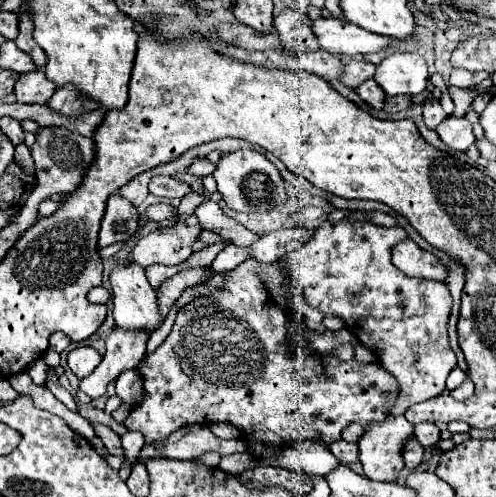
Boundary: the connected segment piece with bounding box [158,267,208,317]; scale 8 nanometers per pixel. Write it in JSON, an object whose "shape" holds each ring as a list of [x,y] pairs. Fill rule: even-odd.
{"shape":[[[198,267],[198,269],[190,269],[190,271],[182,271],[178,275],[174,275],[172,279],[164,281],[160,287],[160,295],[158,295],[158,303],[160,303],[160,315],[166,317],[172,309],[172,305],[178,301],[178,297],[182,295],[182,291],[186,287],[192,287],[194,283],[198,283],[200,279],[204,279],[208,267]]]}

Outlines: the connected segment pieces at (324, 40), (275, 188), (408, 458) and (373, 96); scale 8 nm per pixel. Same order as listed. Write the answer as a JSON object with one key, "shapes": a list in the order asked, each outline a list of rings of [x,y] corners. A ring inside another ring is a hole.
{"shapes":[[[[320,17],[312,21],[312,31],[320,49],[332,55],[370,55],[388,45],[386,37],[366,33],[356,25],[334,17]]],[[[240,149],[234,153],[222,155],[212,175],[218,183],[218,193],[222,195],[224,203],[234,211],[244,211],[244,213],[266,211],[288,199],[282,177],[278,169],[274,167],[274,163],[270,163],[262,153],[252,151],[252,149]]],[[[414,437],[404,443],[404,463],[408,469],[416,469],[422,461],[422,455],[424,455],[424,447],[416,443]]],[[[374,79],[364,81],[364,83],[358,85],[354,91],[356,91],[358,97],[360,97],[366,105],[370,105],[372,109],[382,109],[382,107],[384,107],[384,97],[386,97],[386,95],[384,95],[384,91],[376,85]]]]}

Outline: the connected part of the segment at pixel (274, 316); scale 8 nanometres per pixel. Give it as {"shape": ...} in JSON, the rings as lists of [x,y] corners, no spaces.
{"shape":[[[246,259],[236,269],[222,275],[226,279],[218,289],[214,289],[208,297],[190,301],[178,311],[170,335],[138,365],[138,373],[144,383],[144,401],[134,407],[124,421],[128,431],[140,431],[146,445],[152,445],[156,441],[164,441],[164,437],[188,423],[228,421],[244,433],[246,441],[284,447],[288,443],[296,443],[298,439],[332,443],[340,439],[340,431],[348,423],[357,423],[366,428],[370,423],[384,421],[384,417],[390,415],[386,397],[396,397],[396,393],[400,393],[400,389],[396,389],[396,377],[380,369],[380,363],[376,361],[362,363],[358,359],[334,359],[332,353],[338,345],[355,339],[347,329],[321,334],[302,325],[304,337],[310,341],[310,351],[296,355],[288,349],[288,345],[284,345],[288,323],[302,321],[300,315],[290,311],[294,295],[288,287],[296,287],[296,283],[292,283],[294,277],[286,263],[260,263],[256,259]]]}

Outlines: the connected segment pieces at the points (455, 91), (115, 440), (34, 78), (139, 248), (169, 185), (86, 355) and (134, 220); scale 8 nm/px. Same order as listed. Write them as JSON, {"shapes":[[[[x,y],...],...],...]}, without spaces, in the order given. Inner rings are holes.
{"shapes":[[[[448,87],[450,91],[450,97],[456,105],[456,111],[454,111],[454,117],[462,117],[466,115],[470,109],[472,109],[472,101],[480,95],[476,89],[458,89],[458,87]]],[[[91,422],[97,435],[105,445],[108,454],[124,457],[120,436],[107,426]]],[[[40,69],[22,73],[14,87],[14,95],[20,103],[46,103],[54,91],[56,91],[56,85],[48,81],[44,77],[44,71]]],[[[178,215],[174,225],[144,235],[132,249],[130,261],[142,267],[154,263],[178,265],[190,257],[192,245],[204,231],[206,229],[200,225],[196,215]]],[[[154,175],[148,185],[150,193],[156,197],[184,197],[190,191],[190,185],[176,179],[176,177],[164,177],[164,175]]],[[[78,347],[68,353],[68,369],[78,379],[84,379],[86,375],[90,375],[98,367],[100,361],[102,361],[100,353],[92,347]]],[[[114,193],[108,199],[106,215],[102,219],[102,229],[100,229],[100,247],[130,239],[142,225],[138,209],[122,195]]]]}

